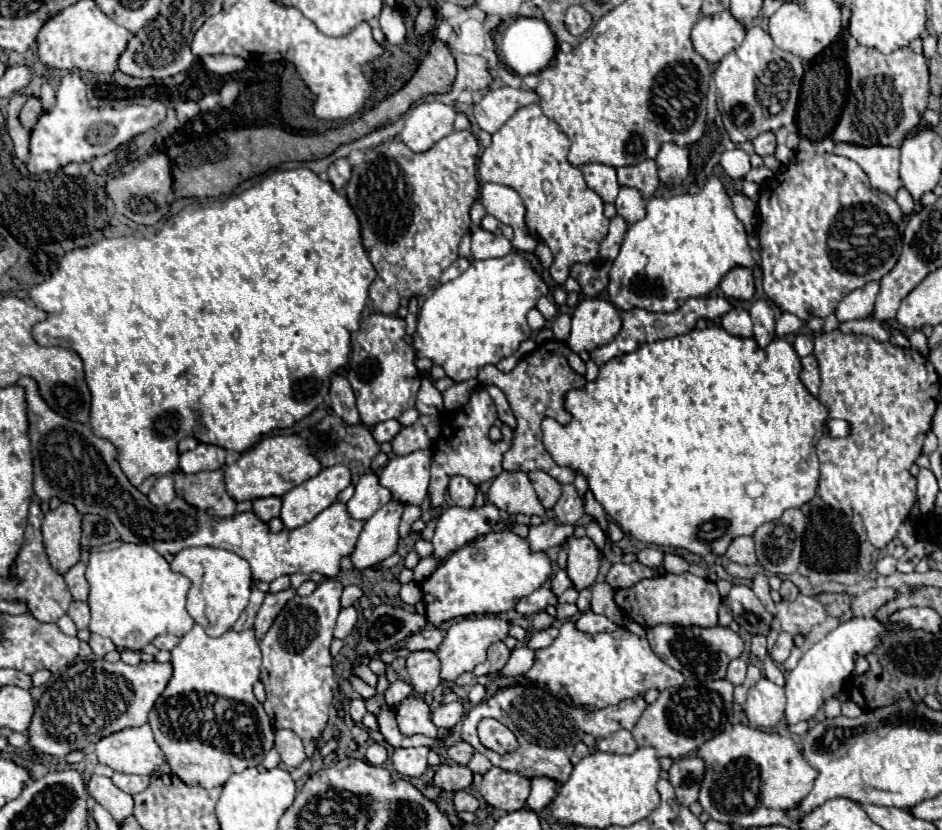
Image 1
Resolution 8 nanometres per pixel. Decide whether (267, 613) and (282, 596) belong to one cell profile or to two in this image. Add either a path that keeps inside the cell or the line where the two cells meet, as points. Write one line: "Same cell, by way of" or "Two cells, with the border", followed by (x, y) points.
Same cell, by way of (272, 611)

